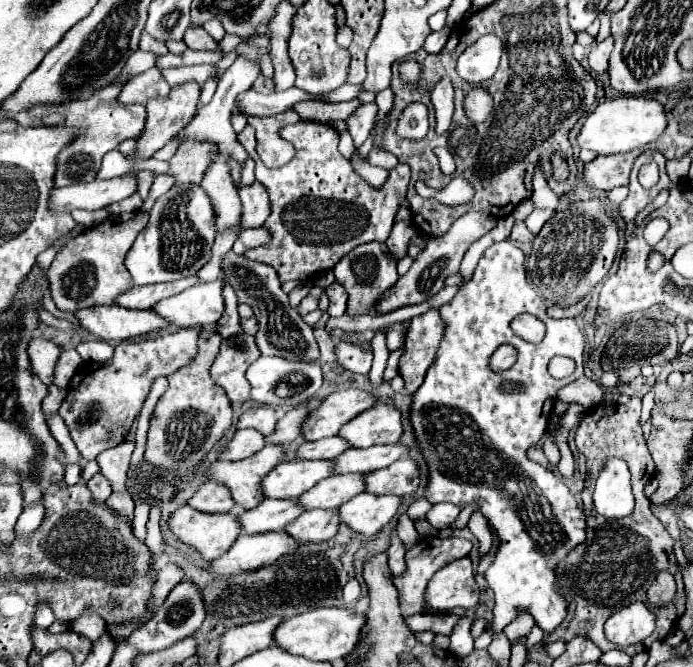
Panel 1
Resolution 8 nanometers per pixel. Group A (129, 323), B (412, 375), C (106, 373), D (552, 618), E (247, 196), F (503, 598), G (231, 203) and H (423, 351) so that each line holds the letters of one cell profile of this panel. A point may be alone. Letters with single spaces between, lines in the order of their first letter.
A
B H
C
D F
E
G

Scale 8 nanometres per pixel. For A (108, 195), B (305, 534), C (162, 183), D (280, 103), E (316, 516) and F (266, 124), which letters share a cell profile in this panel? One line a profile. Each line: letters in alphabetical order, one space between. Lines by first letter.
A
B E
C
D
F

